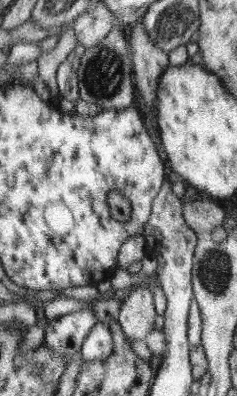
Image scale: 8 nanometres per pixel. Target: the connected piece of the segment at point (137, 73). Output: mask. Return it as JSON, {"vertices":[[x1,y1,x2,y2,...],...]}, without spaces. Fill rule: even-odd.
{"vertices":[[141,21,132,26,130,41,127,41,132,50,133,81,142,97,140,108,151,120,149,125,156,129,160,138,160,130,155,123,155,97,160,77,168,69,169,55,148,37]]}

